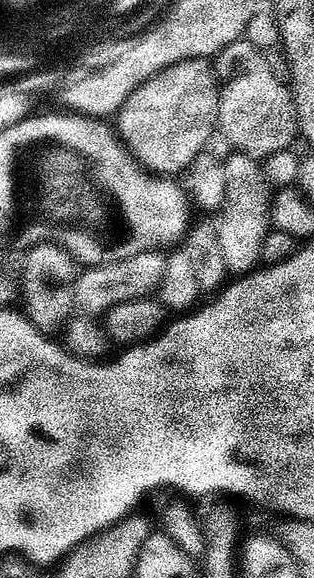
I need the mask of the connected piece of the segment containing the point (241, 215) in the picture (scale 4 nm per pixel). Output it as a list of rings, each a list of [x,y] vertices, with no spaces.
[[[240,153],[230,156],[230,159],[224,160],[227,173],[225,210],[220,212],[221,224],[217,223],[215,228],[228,270],[234,276],[240,277],[258,270],[261,263],[263,241],[271,230],[274,192],[265,176],[265,168],[258,160]]]

